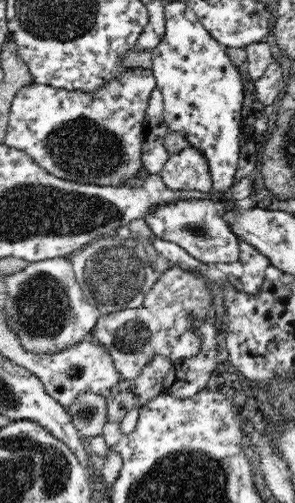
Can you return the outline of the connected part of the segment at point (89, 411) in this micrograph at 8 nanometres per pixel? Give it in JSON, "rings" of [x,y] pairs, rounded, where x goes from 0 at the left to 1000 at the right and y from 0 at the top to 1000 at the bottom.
{"rings":[[[278,781],[224,817],[278,871],[349,863],[346,849],[363,837],[359,793],[349,787]]]}

